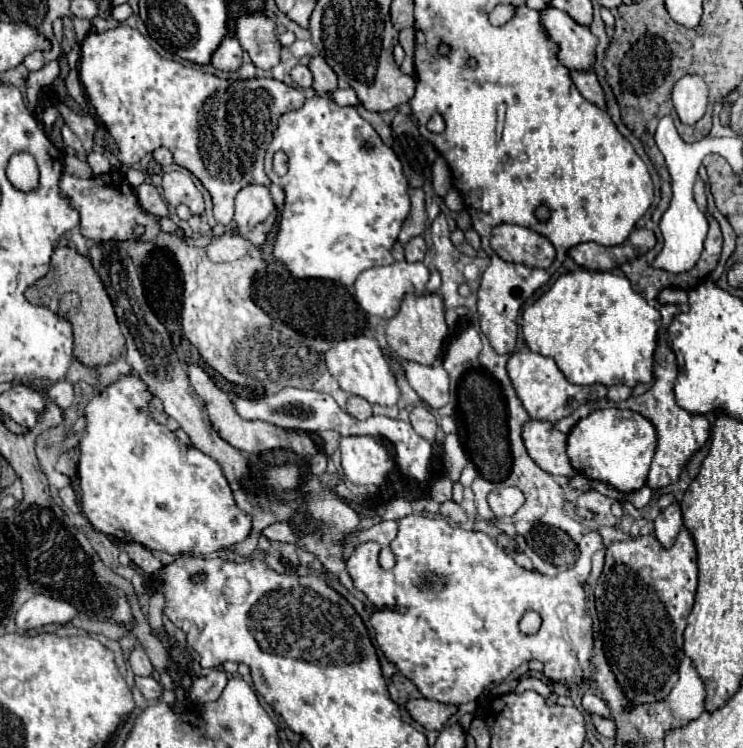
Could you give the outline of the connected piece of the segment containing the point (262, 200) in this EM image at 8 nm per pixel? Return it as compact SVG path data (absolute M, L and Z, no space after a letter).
M248 184L236 194L236 216L234 222L240 232L252 230L274 212L274 202L266 186Z

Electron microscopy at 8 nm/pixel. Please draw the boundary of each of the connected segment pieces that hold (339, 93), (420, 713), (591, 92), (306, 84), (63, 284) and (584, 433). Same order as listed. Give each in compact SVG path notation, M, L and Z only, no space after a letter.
M346 88L346 90L334 90L330 94L330 98L338 104L338 106L356 106L358 104L358 98L354 94L352 88Z
M414 698L406 702L410 716L422 724L426 730L442 730L448 718L452 716L450 708L442 702L434 702L428 698Z
M572 70L572 80L574 80L576 88L580 90L580 94L588 102L592 102L598 108L606 110L606 96L604 96L604 90L602 90L602 86L600 86L600 82L598 82L598 78L596 78L594 72L578 72L578 70Z
M302 64L294 66L292 72L290 72L290 76L292 76L292 80L294 80L298 86L302 86L302 88L310 88L310 86L312 86L312 74L310 74L308 66L302 66Z
M68 246L54 250L48 274L38 280L36 286L28 288L26 298L36 306L48 306L48 302L52 300L50 296L54 296L56 290L72 290L82 298L82 310L66 318L74 328L74 358L84 366L106 366L110 362L116 362L124 350L124 338L114 314L114 306L102 286L102 280L90 266L90 260Z
M598 408L586 418L580 418L568 434L566 454L572 468L604 484L614 486L618 492L634 492L646 484L650 462L656 452L656 430L650 420L632 410L620 408Z

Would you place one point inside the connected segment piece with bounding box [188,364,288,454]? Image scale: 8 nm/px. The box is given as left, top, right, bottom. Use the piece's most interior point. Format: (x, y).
(254, 437)

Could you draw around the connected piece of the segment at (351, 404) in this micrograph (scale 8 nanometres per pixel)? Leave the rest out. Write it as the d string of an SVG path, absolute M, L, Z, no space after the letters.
M350 396L348 404L346 404L346 412L358 420L366 420L372 416L372 404L366 402L360 396Z

